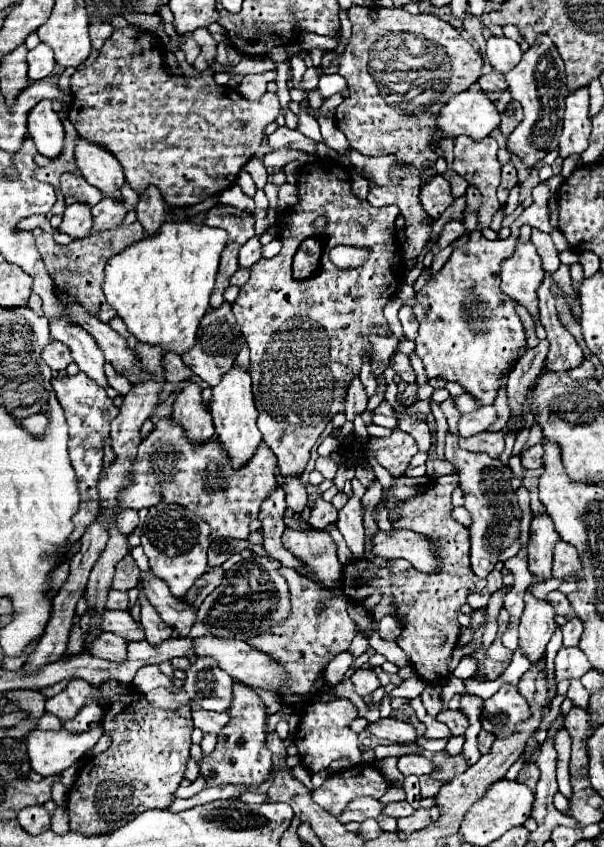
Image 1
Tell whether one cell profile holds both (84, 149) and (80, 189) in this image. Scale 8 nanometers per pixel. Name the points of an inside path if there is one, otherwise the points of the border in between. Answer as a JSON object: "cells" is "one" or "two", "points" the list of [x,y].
{"cells":"two","points":[[77,172],[80,173],[87,180],[87,183],[90,183],[93,187],[96,187],[104,196]]}

